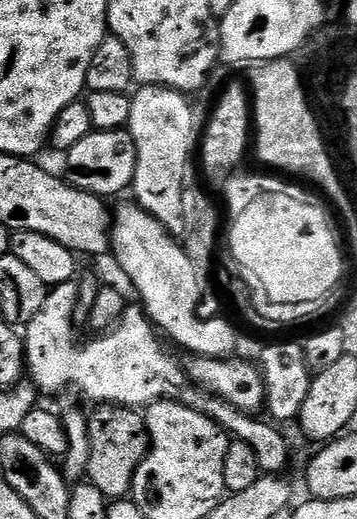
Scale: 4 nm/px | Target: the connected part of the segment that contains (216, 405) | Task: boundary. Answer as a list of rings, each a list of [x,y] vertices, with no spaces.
[[[47,295],[44,307],[40,307],[36,319],[24,326],[26,342],[26,369],[29,380],[39,394],[62,393],[65,389],[75,389],[88,400],[99,405],[124,405],[128,409],[141,410],[154,401],[179,401],[181,405],[211,417],[221,425],[235,441],[248,443],[260,459],[263,474],[278,475],[290,461],[290,449],[282,438],[282,433],[269,420],[257,421],[257,416],[242,412],[228,402],[203,392],[187,376],[187,366],[178,362],[162,346],[163,338],[153,321],[146,315],[141,304],[127,304],[121,319],[113,329],[103,332],[95,341],[86,346],[74,338],[76,325],[73,321],[74,307],[57,305],[54,297]]]

